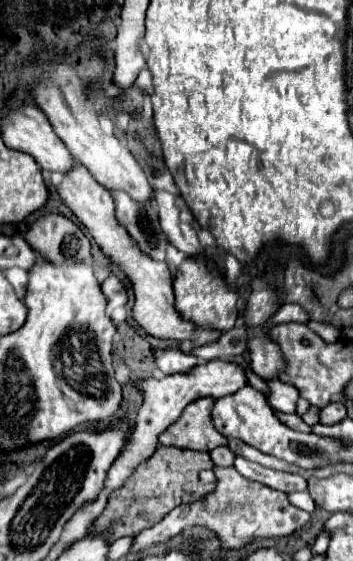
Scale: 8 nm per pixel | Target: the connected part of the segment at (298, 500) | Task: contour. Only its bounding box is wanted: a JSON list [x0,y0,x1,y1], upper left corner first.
[288,492,316,514]

